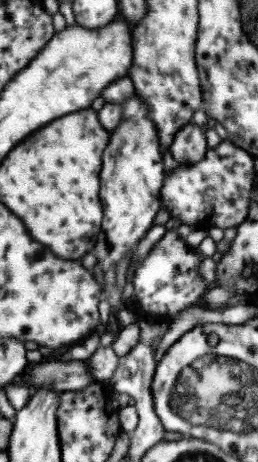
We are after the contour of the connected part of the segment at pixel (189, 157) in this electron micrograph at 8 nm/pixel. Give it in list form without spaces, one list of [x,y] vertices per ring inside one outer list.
[[[192,121],[176,135],[170,151],[178,164],[197,164],[203,160],[206,149],[204,130]]]

